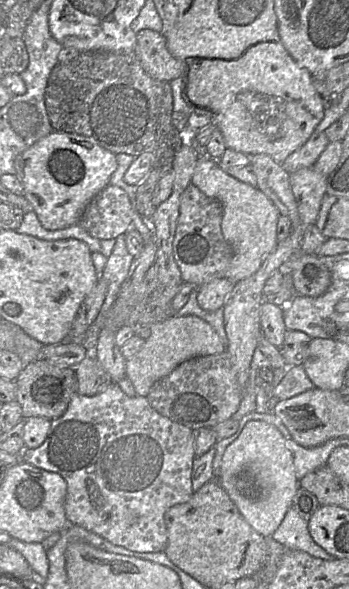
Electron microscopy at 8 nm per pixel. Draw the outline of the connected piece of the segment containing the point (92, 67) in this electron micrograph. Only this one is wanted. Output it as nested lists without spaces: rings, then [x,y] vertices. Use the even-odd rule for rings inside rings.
[[[79,52],[73,60],[54,66],[45,89],[44,104],[53,131],[91,138],[114,155],[127,154],[137,158],[143,153],[154,154],[154,165],[137,185],[135,199],[136,211],[143,218],[151,219],[156,209],[153,195],[158,181],[173,169],[176,154],[187,142],[173,124],[170,82],[150,77],[135,52]]]

